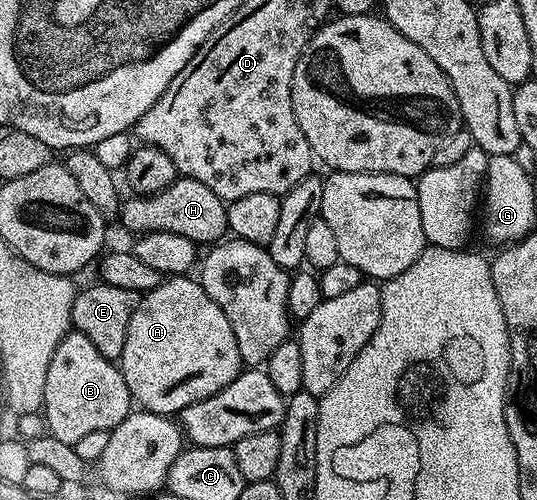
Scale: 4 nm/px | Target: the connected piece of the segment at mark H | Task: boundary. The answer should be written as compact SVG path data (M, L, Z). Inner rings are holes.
M179 178L171 182L167 188L154 196L137 194L123 199L120 204L120 221L133 234L144 232L167 232L168 234L184 234L192 243L199 246L210 246L221 241L227 235L226 206L222 200L204 182Z

